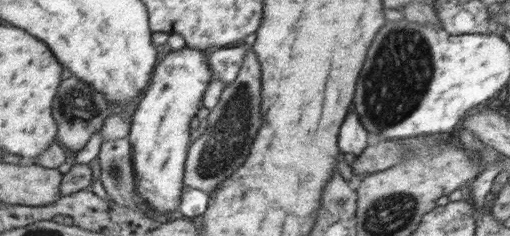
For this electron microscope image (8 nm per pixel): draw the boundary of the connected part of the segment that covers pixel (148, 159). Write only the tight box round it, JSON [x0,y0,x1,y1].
[129,45,213,212]

